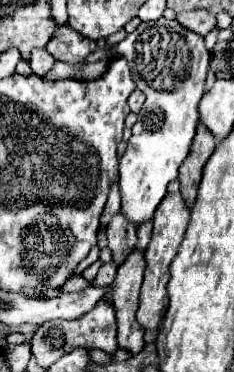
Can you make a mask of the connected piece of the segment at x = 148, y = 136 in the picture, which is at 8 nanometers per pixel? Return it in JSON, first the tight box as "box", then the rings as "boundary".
{"box":[116,18,210,224],"boundary":[[[158,18],[156,22],[142,22],[118,42],[116,56],[128,60],[136,88],[146,94],[128,148],[120,158],[122,212],[130,222],[140,224],[154,216],[156,206],[166,196],[166,186],[178,178],[178,168],[188,156],[196,134],[198,102],[204,94],[210,52],[200,34],[186,30],[176,20]]]}

